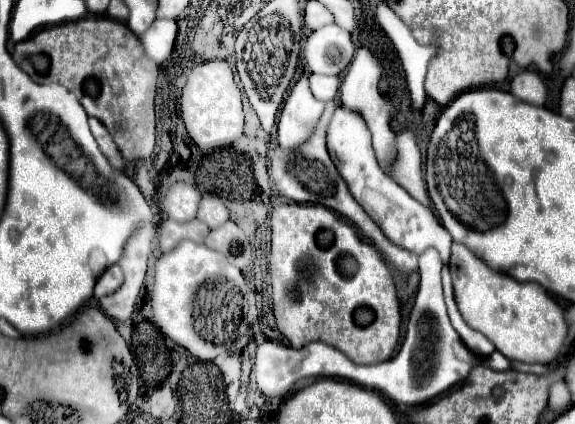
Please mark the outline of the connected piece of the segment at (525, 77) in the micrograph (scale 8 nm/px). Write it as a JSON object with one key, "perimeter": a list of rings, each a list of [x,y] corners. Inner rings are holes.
{"perimeter":[[[523,71],[511,79],[509,93],[515,95],[519,101],[531,103],[531,105],[543,105],[547,97],[545,81],[537,71]]]}

